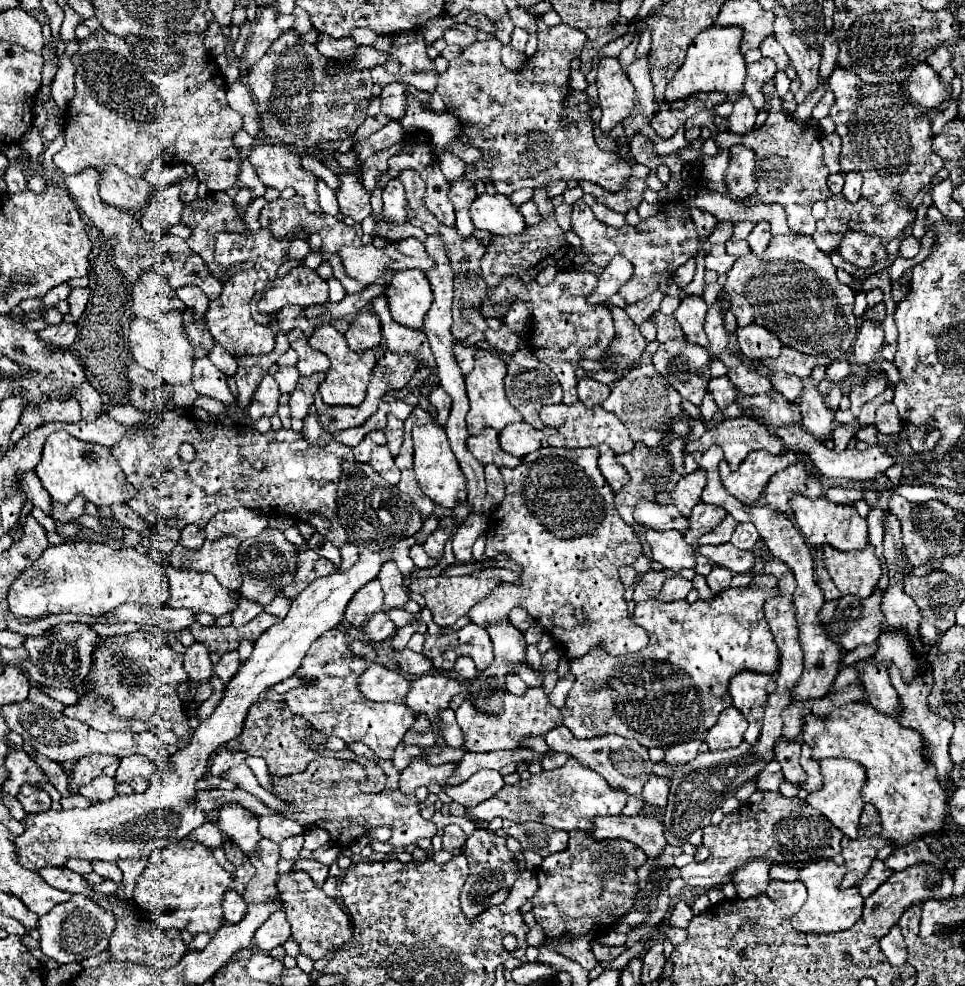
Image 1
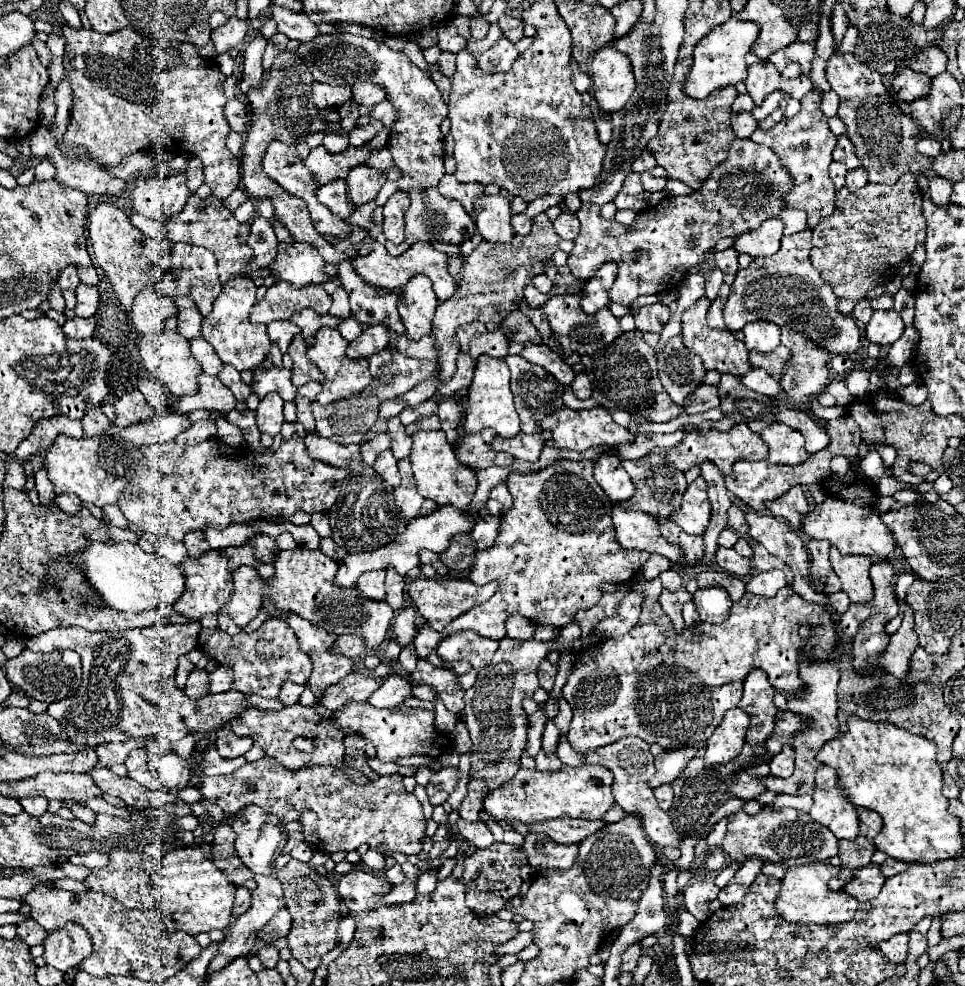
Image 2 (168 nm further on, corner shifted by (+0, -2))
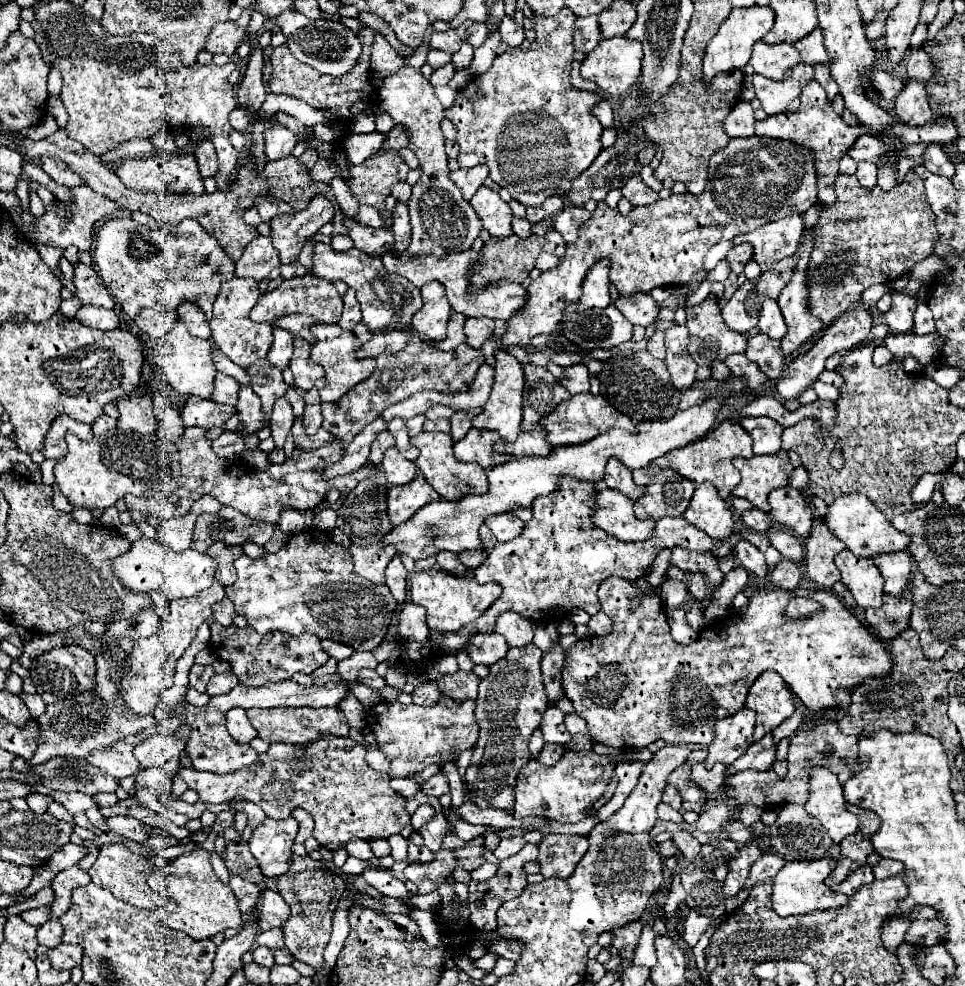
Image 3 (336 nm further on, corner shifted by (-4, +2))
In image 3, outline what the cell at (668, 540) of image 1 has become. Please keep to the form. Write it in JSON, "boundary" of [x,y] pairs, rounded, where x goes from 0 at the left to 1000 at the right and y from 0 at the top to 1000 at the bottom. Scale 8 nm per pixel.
{"boundary":[[[627,495],[617,503],[617,515],[612,519],[617,533],[633,540],[633,544],[646,550],[670,548],[677,542],[679,527],[662,527],[656,521],[656,509],[641,497]]]}

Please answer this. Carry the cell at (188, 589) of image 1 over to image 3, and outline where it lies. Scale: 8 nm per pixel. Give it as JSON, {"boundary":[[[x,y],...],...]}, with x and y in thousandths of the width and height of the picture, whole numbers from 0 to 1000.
{"boundary":[[[316,538],[299,546],[287,562],[270,566],[250,564],[244,570],[246,588],[234,595],[244,619],[252,623],[268,643],[283,639],[312,645],[326,643],[364,655],[366,659],[387,659],[401,643],[411,609],[399,592],[384,592],[366,580],[360,556],[347,552],[343,542]]]}

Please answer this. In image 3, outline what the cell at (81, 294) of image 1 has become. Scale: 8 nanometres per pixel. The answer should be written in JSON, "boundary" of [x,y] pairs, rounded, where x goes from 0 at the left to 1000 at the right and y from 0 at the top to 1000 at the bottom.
{"boundary":[[[78,268],[78,276],[76,276],[76,288],[78,288],[78,296],[80,302],[86,308],[94,308],[94,310],[105,310],[105,312],[117,312],[119,306],[115,302],[115,298],[111,296],[109,288],[103,284],[103,278],[88,268]]]}

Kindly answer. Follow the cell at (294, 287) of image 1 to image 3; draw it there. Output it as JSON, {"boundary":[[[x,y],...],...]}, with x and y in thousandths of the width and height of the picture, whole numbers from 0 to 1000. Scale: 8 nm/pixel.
{"boundary":[[[316,278],[312,282],[295,284],[289,292],[279,294],[277,298],[273,298],[268,302],[268,306],[264,308],[264,312],[260,314],[258,323],[262,327],[279,327],[279,329],[283,329],[287,323],[293,323],[293,320],[299,320],[299,318],[318,318],[318,320],[324,320],[328,327],[349,329],[351,320],[353,320],[353,314],[355,314],[355,304],[353,304],[351,296],[347,294],[345,286],[328,284],[328,280]]]}

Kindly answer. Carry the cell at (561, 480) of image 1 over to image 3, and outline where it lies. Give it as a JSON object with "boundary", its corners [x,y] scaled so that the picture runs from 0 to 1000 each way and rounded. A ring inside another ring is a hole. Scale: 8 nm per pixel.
{"boundary":[[[588,483],[581,487],[581,491],[581,497],[559,503],[550,513],[552,525],[544,529],[542,540],[532,548],[513,554],[496,578],[492,578],[492,588],[496,592],[515,590],[521,594],[521,602],[496,629],[476,637],[476,641],[459,643],[455,647],[459,661],[476,661],[484,655],[488,645],[507,643],[513,635],[513,627],[525,619],[548,629],[565,629],[575,623],[585,623],[594,617],[602,617],[615,625],[623,619],[619,596],[631,584],[658,588],[664,584],[664,580],[675,576],[679,564],[689,556],[696,557],[705,553],[720,560],[739,558],[739,548],[731,540],[724,540],[718,531],[712,531],[712,527],[706,523],[688,524],[680,528],[677,544],[670,550],[637,548],[637,544],[625,540],[612,529],[610,521],[617,493]],[[688,537],[693,537],[693,543],[688,543]]]}

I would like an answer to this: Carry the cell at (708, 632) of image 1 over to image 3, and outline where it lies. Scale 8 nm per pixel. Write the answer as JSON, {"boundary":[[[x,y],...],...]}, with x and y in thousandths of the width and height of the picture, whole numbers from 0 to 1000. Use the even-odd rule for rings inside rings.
{"boundary":[[[631,586],[627,588],[623,594],[621,594],[621,611],[625,615],[625,621],[629,621],[629,625],[635,629],[635,639],[629,643],[629,645],[610,645],[610,647],[604,647],[604,649],[598,649],[585,663],[585,675],[583,675],[583,700],[588,704],[588,708],[594,712],[596,716],[596,722],[608,730],[608,736],[610,736],[610,744],[615,746],[615,753],[617,755],[627,755],[627,757],[635,757],[635,759],[644,759],[644,761],[656,761],[656,759],[664,759],[664,757],[673,757],[675,753],[679,751],[689,751],[691,755],[726,755],[726,757],[733,757],[737,755],[739,751],[739,736],[743,730],[747,728],[753,728],[758,724],[762,724],[764,720],[768,720],[772,716],[772,706],[774,706],[774,700],[776,696],[780,694],[780,690],[791,684],[793,680],[801,680],[805,682],[818,696],[820,700],[828,706],[828,710],[840,720],[840,722],[855,722],[855,720],[863,720],[867,718],[867,710],[865,710],[865,704],[867,700],[876,698],[876,700],[884,700],[888,696],[892,696],[898,688],[919,688],[923,684],[923,677],[925,677],[925,669],[923,669],[923,663],[917,659],[917,653],[896,635],[892,633],[876,615],[874,611],[869,609],[869,604],[861,602],[861,600],[849,600],[849,598],[834,598],[834,596],[826,596],[822,600],[816,600],[816,598],[793,598],[793,596],[787,596],[782,598],[780,606],[776,609],[776,617],[774,621],[770,621],[770,625],[758,625],[758,627],[751,627],[745,631],[745,637],[743,637],[743,643],[737,641],[737,639],[726,639],[724,647],[720,649],[720,653],[714,653],[714,655],[708,655],[708,653],[702,653],[697,647],[695,647],[695,641],[693,641],[693,633],[691,633],[691,625],[687,615],[685,615],[685,609],[681,602],[673,604],[664,598],[660,598],[652,588],[644,588],[644,586]],[[826,604],[836,604],[836,606],[845,606],[847,611],[855,613],[855,619],[853,621],[847,621],[842,623],[840,627],[832,627],[832,629],[818,629],[813,631],[811,623],[813,623],[813,615],[820,606],[826,606]],[[656,606],[664,606],[664,615],[654,621],[652,619],[652,611]]]}

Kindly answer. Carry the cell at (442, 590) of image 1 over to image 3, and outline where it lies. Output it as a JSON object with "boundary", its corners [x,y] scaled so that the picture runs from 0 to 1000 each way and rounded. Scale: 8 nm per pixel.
{"boundary":[[[447,576],[442,580],[428,580],[426,584],[426,611],[442,619],[442,635],[453,643],[474,641],[478,635],[494,629],[517,604],[519,594],[515,590],[496,592],[490,584],[469,584],[453,576]]]}

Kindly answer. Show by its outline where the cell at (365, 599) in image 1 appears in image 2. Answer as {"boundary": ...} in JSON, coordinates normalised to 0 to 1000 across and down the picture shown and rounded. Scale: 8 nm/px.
{"boundary":[[[391,578],[391,580],[378,580],[372,590],[370,590],[370,598],[391,611],[399,609],[399,598],[397,598],[397,588],[399,588],[399,578]]]}

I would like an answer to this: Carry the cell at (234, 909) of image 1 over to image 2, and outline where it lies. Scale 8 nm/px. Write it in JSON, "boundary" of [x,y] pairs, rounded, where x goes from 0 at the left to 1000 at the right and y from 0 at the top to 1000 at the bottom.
{"boundary":[[[246,901],[246,905],[244,905],[244,917],[241,917],[241,931],[250,929],[250,927],[258,921],[258,917],[260,917],[260,907],[258,907],[258,903]]]}

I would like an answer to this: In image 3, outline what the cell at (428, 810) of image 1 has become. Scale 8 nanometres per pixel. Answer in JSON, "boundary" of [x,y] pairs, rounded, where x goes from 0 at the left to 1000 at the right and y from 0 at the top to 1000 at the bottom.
{"boundary":[[[453,783],[451,787],[447,787],[445,791],[440,791],[436,797],[438,805],[447,805],[447,807],[459,807],[465,803],[465,795],[463,795],[463,787],[459,783]]]}

